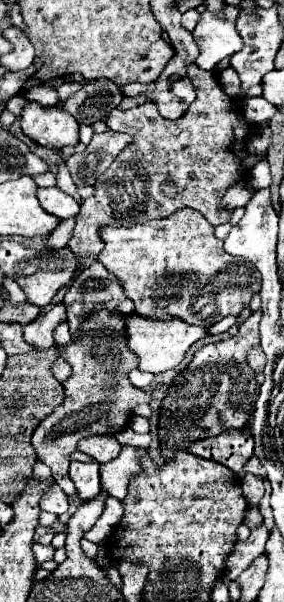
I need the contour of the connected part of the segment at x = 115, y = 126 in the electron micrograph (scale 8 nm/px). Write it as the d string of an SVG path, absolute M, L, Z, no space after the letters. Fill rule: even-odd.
M189 63L187 77L193 81L197 99L177 121L161 117L153 101L145 101L133 109L115 107L109 113L107 127L111 131L131 135L133 141L127 149L123 149L123 153L119 153L99 181L95 181L95 195L85 199L81 205L73 237L67 243L67 247L79 255L81 269L89 267L103 249L103 239L99 237L99 229L103 229L103 225L139 225L151 219L169 217L175 207L191 207L201 211L213 227L229 223L233 209L221 207L223 195L231 185L243 181L257 161L265 159L265 153L247 151L245 141L255 127L243 121L237 101L221 89L219 75ZM167 177L175 179L181 187L177 199L163 195L159 189Z

